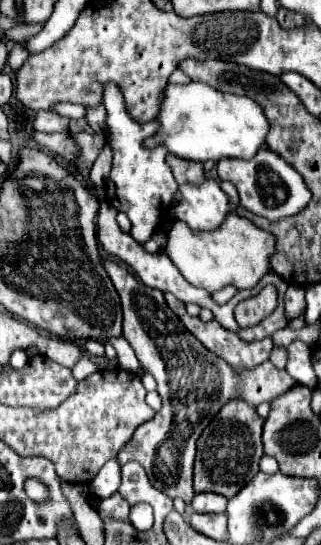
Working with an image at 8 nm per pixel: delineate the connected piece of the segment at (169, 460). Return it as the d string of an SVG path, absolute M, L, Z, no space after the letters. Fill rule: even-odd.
M106 259L104 267L120 295L122 311L124 311L124 337L132 345L138 361L144 369L156 379L158 393L162 397L162 409L150 421L142 423L126 447L118 453L118 461L124 465L126 461L140 463L152 485L160 491L176 491L186 505L190 505L194 497L192 487L192 463L196 455L196 439L208 421L218 413L218 409L234 399L244 397L252 405L260 405L262 401L272 401L280 393L296 387L298 381L292 379L286 371L276 369L270 361L258 365L252 371L242 371L240 375L230 369L220 357L210 353L174 315L174 311L166 305L164 293L140 283L132 273L120 267L116 261Z

